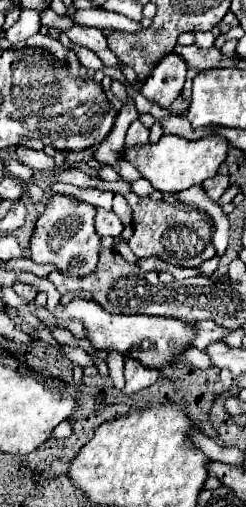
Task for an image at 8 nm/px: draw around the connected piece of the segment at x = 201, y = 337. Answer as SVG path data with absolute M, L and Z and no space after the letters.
M202 321L202 323L196 323L196 335L192 339L192 345L196 349L206 349L208 343L212 341L222 341L224 335L228 335L230 331L224 329L224 327L218 327L216 323L212 321Z

